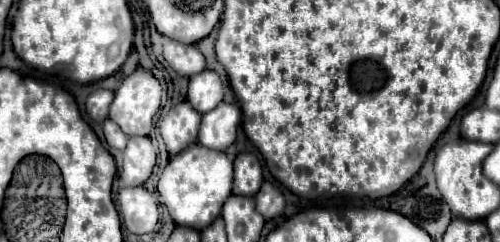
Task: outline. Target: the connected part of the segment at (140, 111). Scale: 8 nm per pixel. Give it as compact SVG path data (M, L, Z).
M137 67L123 79L115 91L115 101L109 109L109 119L115 121L125 135L149 135L153 117L159 111L161 85L151 71Z

